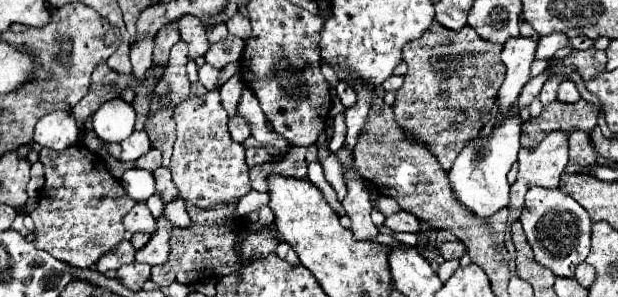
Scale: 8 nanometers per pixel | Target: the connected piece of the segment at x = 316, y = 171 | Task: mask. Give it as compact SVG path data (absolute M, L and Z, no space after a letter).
M314 161L314 163L310 163L308 165L308 179L320 189L320 193L328 199L328 203L330 203L330 207L338 213L338 215L344 215L344 211L342 211L342 205L338 203L338 199L336 199L336 191L330 187L330 183L324 179L324 171L322 171L322 165L318 163L318 161Z

